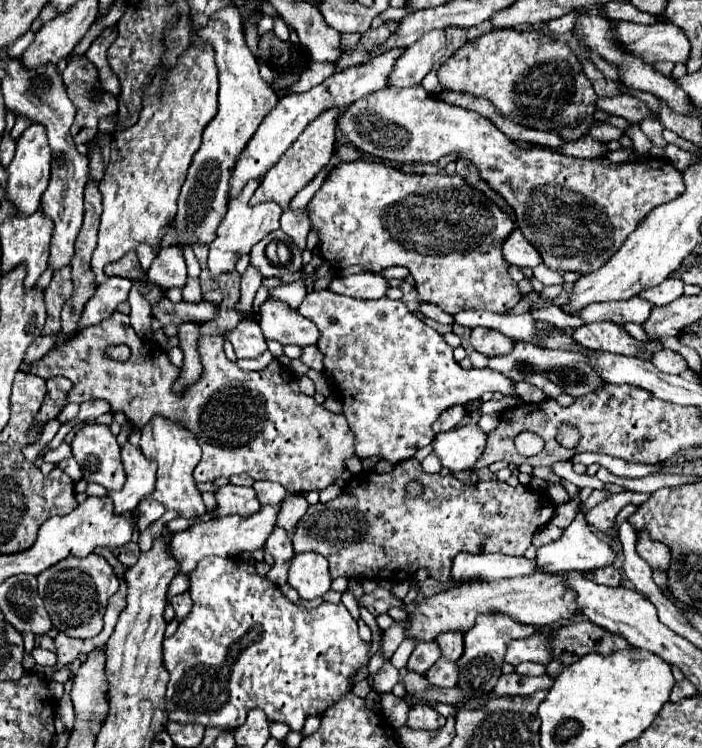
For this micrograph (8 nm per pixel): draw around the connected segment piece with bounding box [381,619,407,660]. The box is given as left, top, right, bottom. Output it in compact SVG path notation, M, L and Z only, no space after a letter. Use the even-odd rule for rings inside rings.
M407 619L395 621L391 628L387 628L383 632L383 656L390 660L391 656L397 650L401 642L406 638L405 626L407 626Z

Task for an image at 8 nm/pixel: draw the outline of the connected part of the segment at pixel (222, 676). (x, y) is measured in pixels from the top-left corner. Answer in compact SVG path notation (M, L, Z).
M203 558L189 582L193 610L179 624L177 632L163 642L163 664L171 676L165 710L171 722L233 730L245 722L249 710L259 708L271 722L285 722L299 732L309 716L321 716L349 692L357 670L369 662L371 642L361 640L357 622L343 604L323 602L323 614L319 608L307 610L297 606L243 558Z

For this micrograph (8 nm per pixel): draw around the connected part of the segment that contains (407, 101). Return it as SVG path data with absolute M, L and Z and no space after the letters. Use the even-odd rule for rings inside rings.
M387 86L377 90L353 102L339 116L337 126L343 138L359 152L383 160L399 164L435 164L447 154L457 154L457 158L469 160L479 178L485 180L497 194L501 194L503 200L515 210L521 232L539 250L543 264L551 270L573 270L589 274L601 268L655 206L669 202L685 188L681 186L681 172L665 158L651 156L647 160L615 164L607 158L571 158L547 146L521 148L511 138L507 138L489 118L433 98L423 90L423 86Z

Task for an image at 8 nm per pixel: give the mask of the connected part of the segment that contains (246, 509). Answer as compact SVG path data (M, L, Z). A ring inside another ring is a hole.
M227 484L215 490L215 498L217 498L217 506L211 510L215 518L233 516L233 514L241 518L249 518L257 512L257 508L261 508L253 488L241 488L241 486Z

